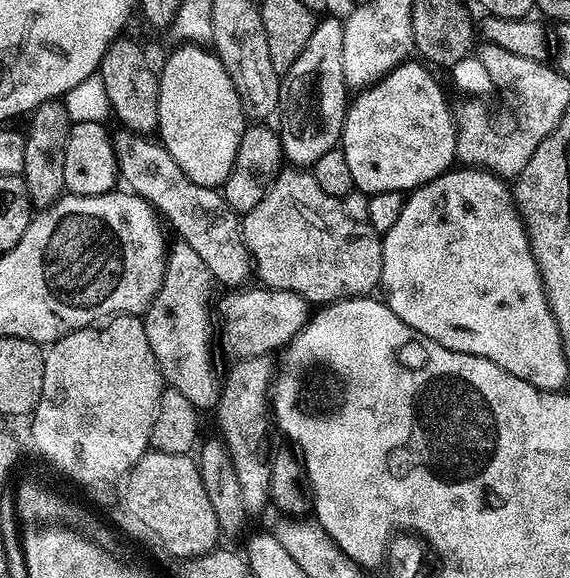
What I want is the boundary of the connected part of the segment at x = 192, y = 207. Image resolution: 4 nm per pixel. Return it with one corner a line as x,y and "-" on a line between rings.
119,128
114,131
113,141
119,176
124,183
127,181
131,185
128,186
130,193
140,194
150,206
155,207
166,225
170,229
172,226
179,233
178,237
189,244
201,260
205,260
205,268
209,268
212,279
218,285
220,282
227,286
223,288
246,287
247,277
253,274
251,254
243,243
240,215
231,210
222,193
209,186
193,184
193,180
181,172
177,160
173,160
166,148
150,137

